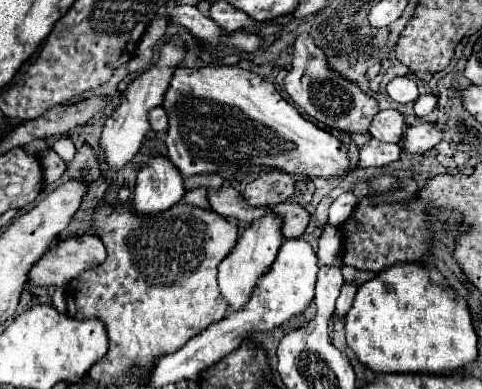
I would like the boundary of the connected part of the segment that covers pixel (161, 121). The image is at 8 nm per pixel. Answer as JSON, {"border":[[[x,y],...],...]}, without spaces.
{"border":[[[162,107],[150,109],[148,121],[150,121],[152,131],[156,131],[156,129],[166,129],[166,127],[168,127],[168,115],[166,115],[166,111],[162,111]]]}

